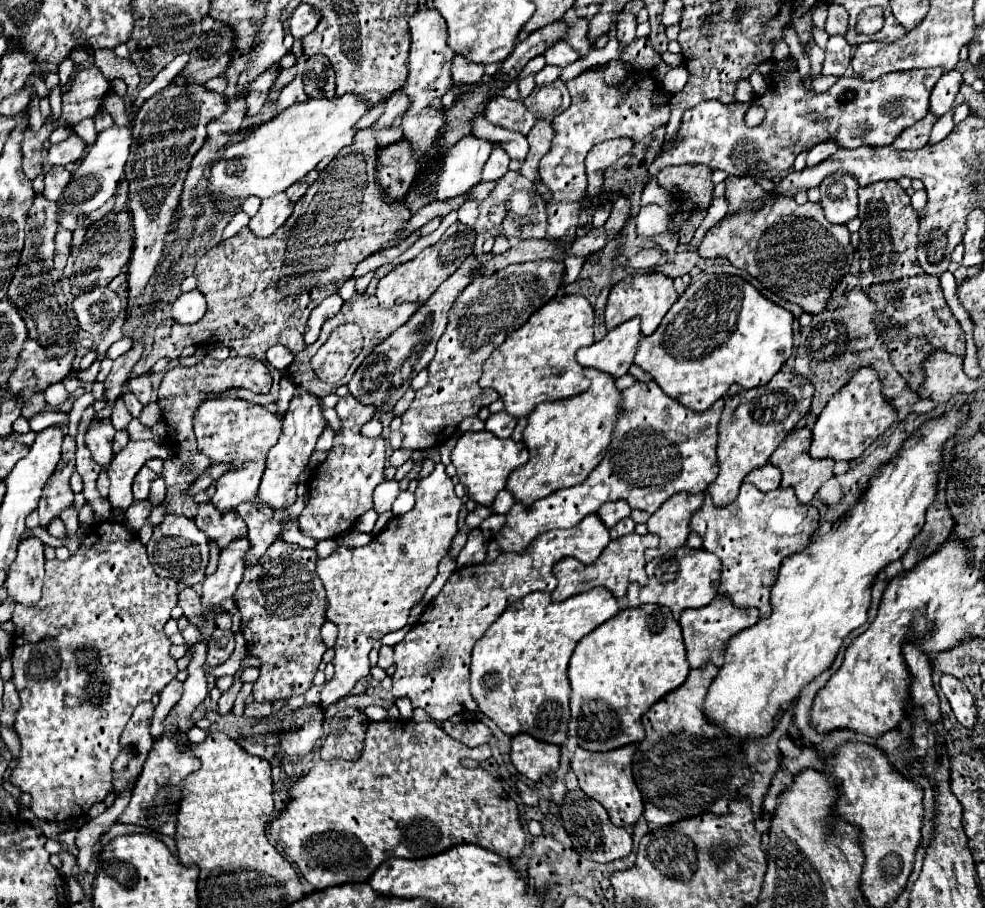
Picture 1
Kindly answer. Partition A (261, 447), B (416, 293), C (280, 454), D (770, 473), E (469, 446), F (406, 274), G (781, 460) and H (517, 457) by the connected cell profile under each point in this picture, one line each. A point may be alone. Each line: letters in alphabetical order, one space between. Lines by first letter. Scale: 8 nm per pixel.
A
B F
C
D
E H
G

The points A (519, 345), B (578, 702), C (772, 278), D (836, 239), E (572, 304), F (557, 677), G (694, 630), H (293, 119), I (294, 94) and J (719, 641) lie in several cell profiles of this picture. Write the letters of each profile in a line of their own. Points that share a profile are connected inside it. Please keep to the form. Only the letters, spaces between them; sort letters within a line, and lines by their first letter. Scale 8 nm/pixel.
A E
B
C D
F
G J
H
I

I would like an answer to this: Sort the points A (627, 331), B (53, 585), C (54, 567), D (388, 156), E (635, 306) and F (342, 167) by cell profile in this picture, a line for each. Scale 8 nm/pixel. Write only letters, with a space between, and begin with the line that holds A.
A
B C
D
E
F

